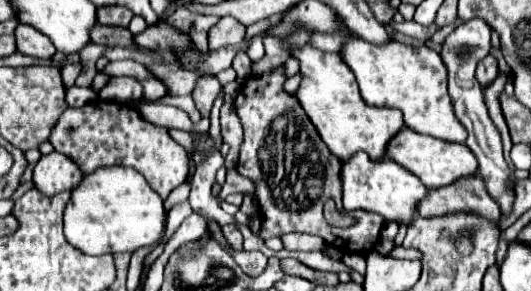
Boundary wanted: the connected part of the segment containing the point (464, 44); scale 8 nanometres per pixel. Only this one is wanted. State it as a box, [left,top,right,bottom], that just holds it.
[441,18,515,214]

